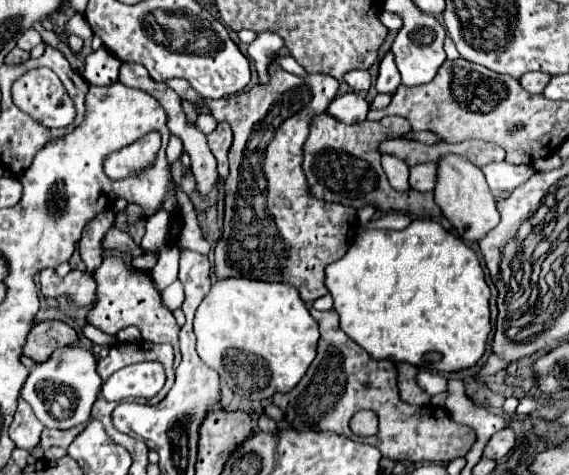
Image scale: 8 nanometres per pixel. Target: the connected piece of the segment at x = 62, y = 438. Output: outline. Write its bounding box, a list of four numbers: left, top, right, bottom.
[41,424,85,450]

